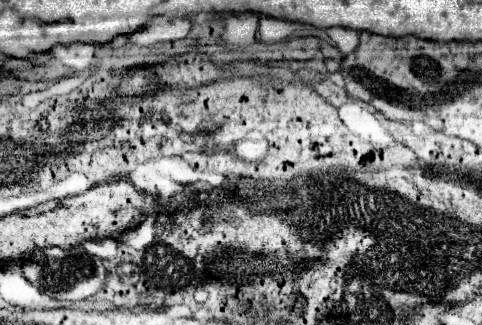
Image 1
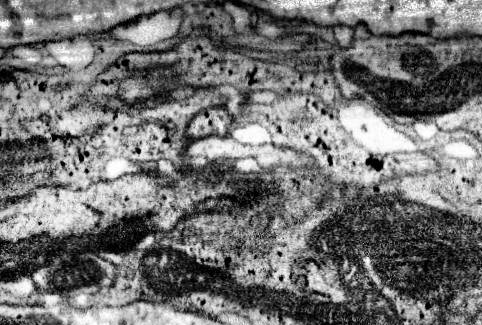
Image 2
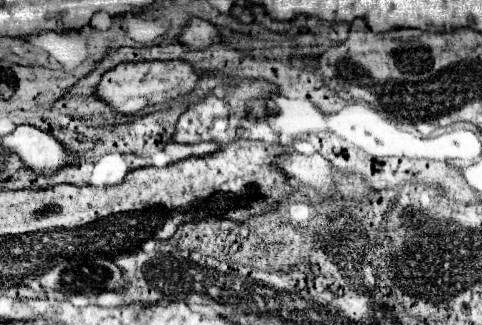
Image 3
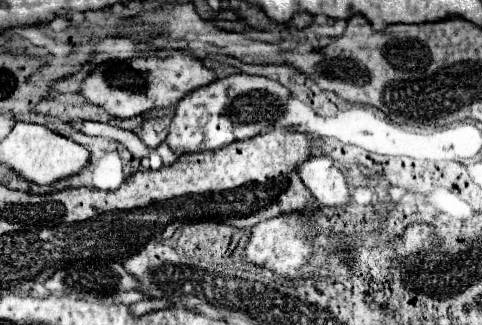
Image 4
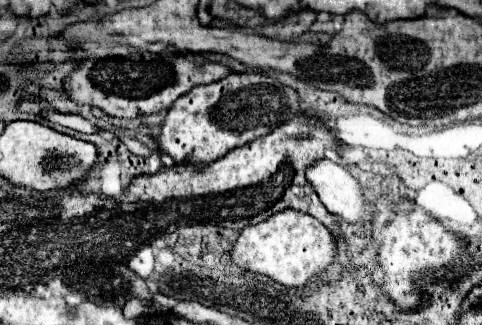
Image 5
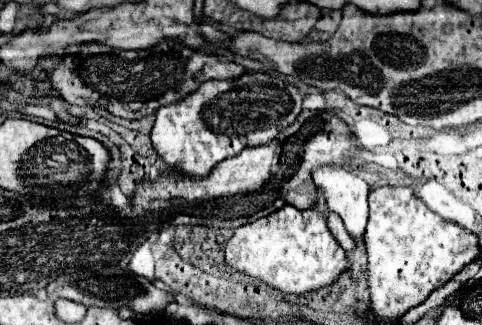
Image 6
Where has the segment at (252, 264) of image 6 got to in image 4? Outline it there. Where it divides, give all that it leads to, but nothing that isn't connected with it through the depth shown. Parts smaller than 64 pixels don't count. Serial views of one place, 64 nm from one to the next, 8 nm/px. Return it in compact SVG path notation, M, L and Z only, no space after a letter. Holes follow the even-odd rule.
M282 214L278 218L264 220L252 228L252 236L244 250L244 258L250 264L264 266L276 274L294 278L294 274L300 276L300 268L310 260L310 238L310 226L304 224L304 218L300 218L298 214Z

